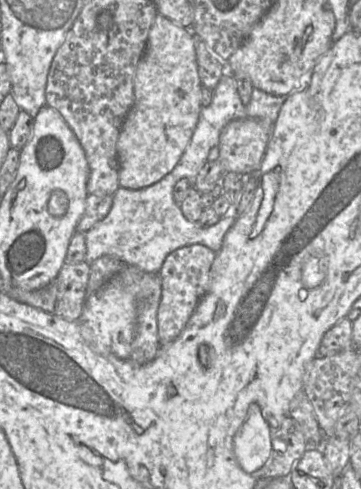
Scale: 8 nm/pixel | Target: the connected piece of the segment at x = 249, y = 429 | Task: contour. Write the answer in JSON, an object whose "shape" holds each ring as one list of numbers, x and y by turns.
{"shape":[[257,404,249,406,247,417,233,438,233,447,238,464,247,473,260,469,269,458,273,448,270,425]]}

